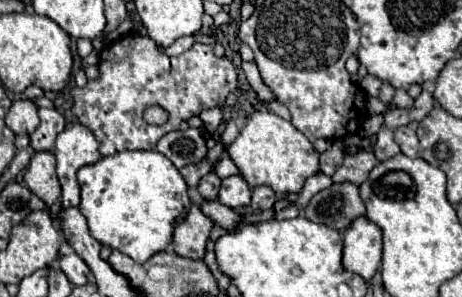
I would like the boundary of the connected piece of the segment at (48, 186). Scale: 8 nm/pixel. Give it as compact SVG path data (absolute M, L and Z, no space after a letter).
M36 152L24 172L24 184L32 194L44 200L46 206L54 206L60 198L60 182L56 176L56 158L52 152Z

